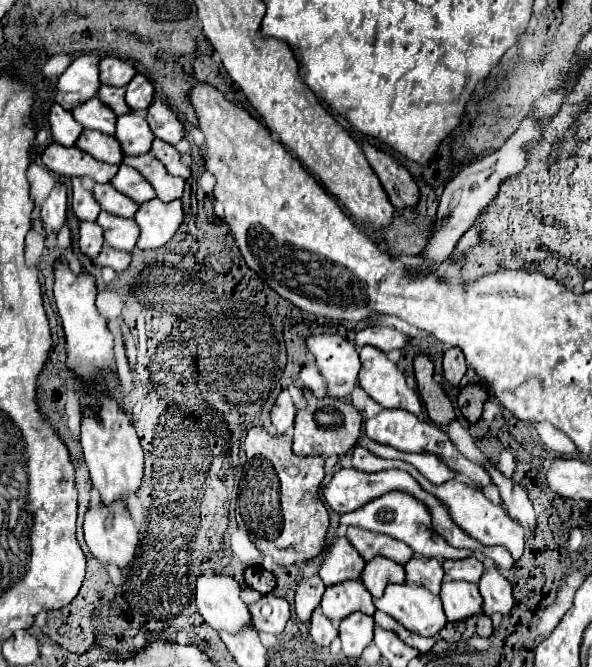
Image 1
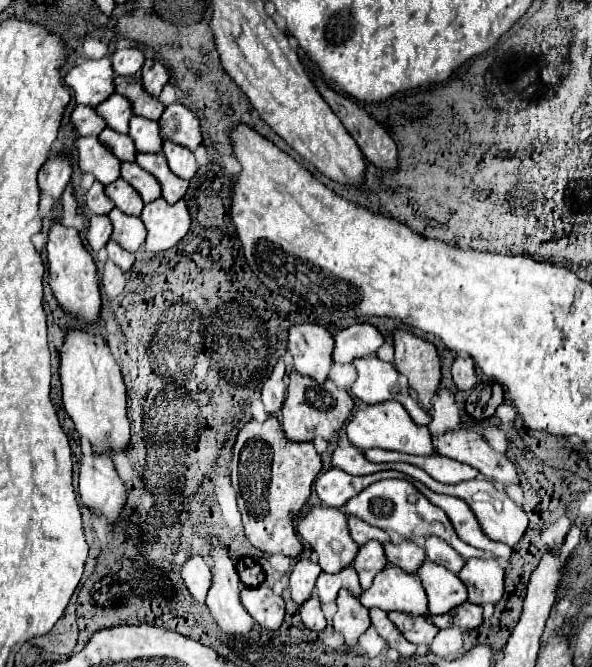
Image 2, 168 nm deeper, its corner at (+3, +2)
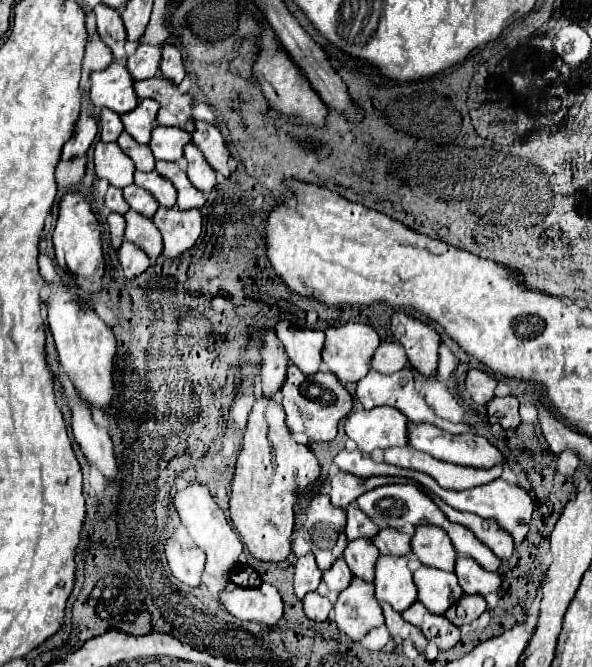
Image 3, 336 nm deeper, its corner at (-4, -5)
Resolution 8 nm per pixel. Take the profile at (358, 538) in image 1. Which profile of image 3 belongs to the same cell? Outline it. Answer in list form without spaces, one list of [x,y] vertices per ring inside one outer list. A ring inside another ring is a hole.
[[[353,502],[351,506],[347,506],[347,526],[345,526],[345,534],[349,540],[355,538],[373,538],[377,534],[377,526],[371,522],[371,518],[367,518],[359,506]]]

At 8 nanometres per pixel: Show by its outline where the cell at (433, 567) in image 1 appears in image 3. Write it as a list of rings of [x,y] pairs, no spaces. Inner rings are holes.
[[[381,528],[379,534],[375,534],[373,544],[379,548],[381,554],[403,556],[411,552],[411,536],[399,530],[391,530],[391,528]]]

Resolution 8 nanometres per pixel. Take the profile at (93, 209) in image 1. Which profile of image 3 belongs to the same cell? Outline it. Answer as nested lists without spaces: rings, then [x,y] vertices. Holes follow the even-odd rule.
[[[109,186],[107,194],[105,194],[105,206],[111,210],[111,212],[117,212],[117,214],[125,214],[129,210],[125,198],[123,198],[123,190],[119,188],[113,188]]]

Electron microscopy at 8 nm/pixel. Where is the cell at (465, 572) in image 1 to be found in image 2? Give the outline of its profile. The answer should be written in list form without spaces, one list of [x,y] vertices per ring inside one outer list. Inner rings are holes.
[[[426,537],[426,555],[428,561],[446,567],[452,573],[460,573],[460,567],[464,567],[466,563],[460,555],[456,555],[456,551],[448,543],[438,537]]]

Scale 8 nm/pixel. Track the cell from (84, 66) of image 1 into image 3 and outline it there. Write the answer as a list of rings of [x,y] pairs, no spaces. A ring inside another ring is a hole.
[[[115,60],[109,68],[105,68],[101,72],[91,72],[91,100],[97,108],[111,108],[117,114],[127,114],[127,112],[135,110],[135,106],[139,104],[139,98],[133,90],[133,78],[131,78],[131,74],[127,74],[125,62]]]

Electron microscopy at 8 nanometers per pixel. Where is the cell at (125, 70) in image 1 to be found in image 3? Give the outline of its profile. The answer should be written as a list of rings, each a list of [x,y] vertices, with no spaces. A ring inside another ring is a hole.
[[[139,44],[133,56],[127,60],[127,68],[135,80],[147,80],[153,78],[159,70],[161,62],[161,48],[153,44]]]

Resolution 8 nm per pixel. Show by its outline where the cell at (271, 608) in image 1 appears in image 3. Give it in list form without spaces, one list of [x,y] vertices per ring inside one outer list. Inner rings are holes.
[[[261,584],[257,588],[229,586],[219,592],[221,606],[239,620],[257,620],[267,626],[275,626],[283,616],[283,600],[275,586]]]

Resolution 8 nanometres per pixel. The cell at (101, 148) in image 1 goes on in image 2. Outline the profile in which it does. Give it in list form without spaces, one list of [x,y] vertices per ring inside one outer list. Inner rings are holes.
[[[106,127],[100,135],[98,135],[100,143],[104,143],[112,155],[116,155],[120,161],[134,161],[136,157],[136,147],[134,147],[134,141],[128,137],[128,135],[122,135],[122,133],[116,133],[114,129]]]

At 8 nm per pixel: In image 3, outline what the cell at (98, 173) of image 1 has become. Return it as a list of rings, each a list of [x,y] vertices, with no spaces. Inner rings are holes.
[[[97,142],[95,144],[95,172],[99,178],[105,178],[115,188],[133,184],[135,164],[115,142]]]

